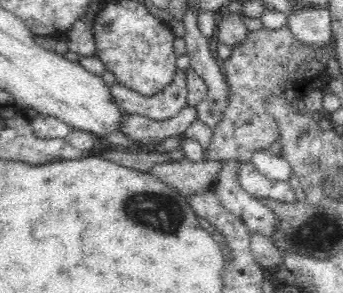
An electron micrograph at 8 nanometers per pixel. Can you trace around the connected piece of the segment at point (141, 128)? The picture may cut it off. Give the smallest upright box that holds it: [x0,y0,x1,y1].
[119,105,197,149]

